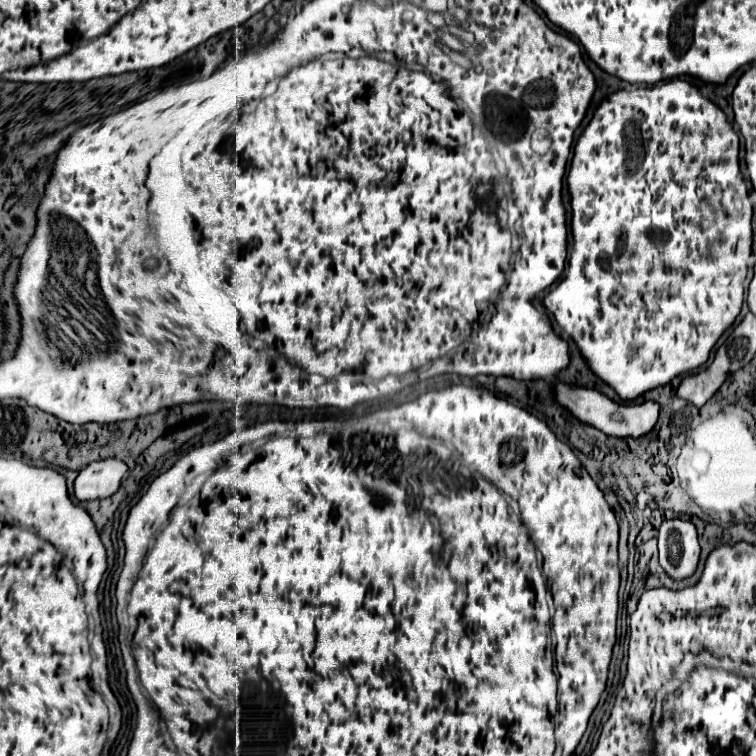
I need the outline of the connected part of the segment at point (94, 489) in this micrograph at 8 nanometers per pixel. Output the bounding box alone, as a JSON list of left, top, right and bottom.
[74,458,128,500]

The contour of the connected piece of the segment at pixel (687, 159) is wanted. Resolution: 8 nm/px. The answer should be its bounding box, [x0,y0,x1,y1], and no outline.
[544,80,752,402]

